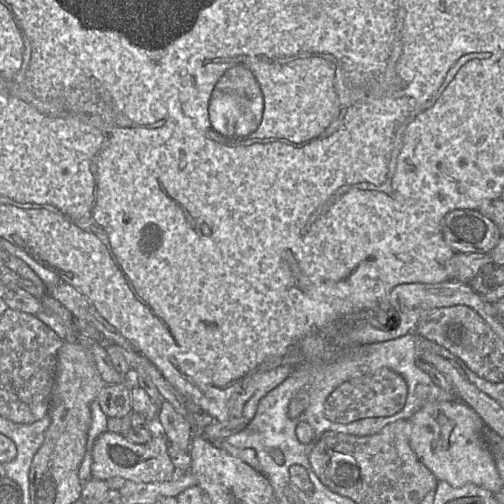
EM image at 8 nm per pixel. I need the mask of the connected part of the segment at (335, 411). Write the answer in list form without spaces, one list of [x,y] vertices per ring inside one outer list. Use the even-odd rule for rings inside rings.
[[[383,368],[377,372],[350,379],[337,387],[326,399],[325,416],[335,423],[350,423],[370,417],[388,417],[398,413],[405,405],[407,383],[398,373]]]

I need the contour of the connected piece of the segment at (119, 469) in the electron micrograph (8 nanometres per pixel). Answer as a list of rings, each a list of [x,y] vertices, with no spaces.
[[[106,430],[95,440],[92,450],[91,476],[99,480],[122,477],[136,483],[164,482],[178,473],[168,455],[168,440],[161,431],[154,433],[147,443],[134,443],[125,434]]]

